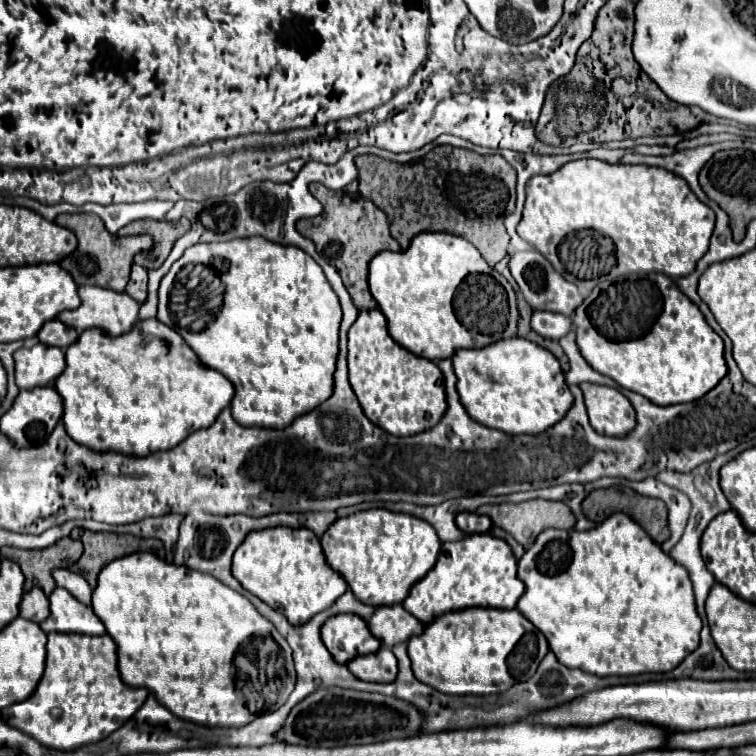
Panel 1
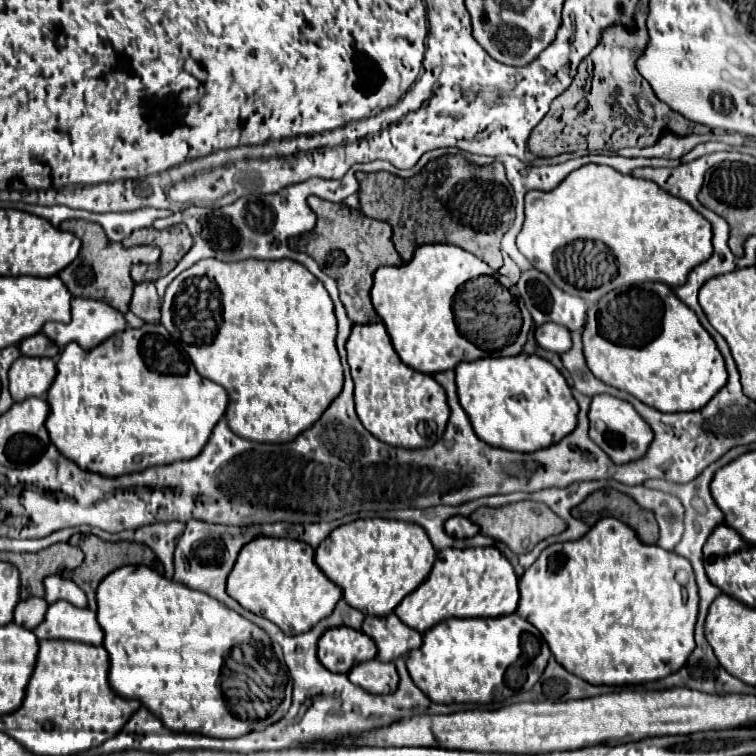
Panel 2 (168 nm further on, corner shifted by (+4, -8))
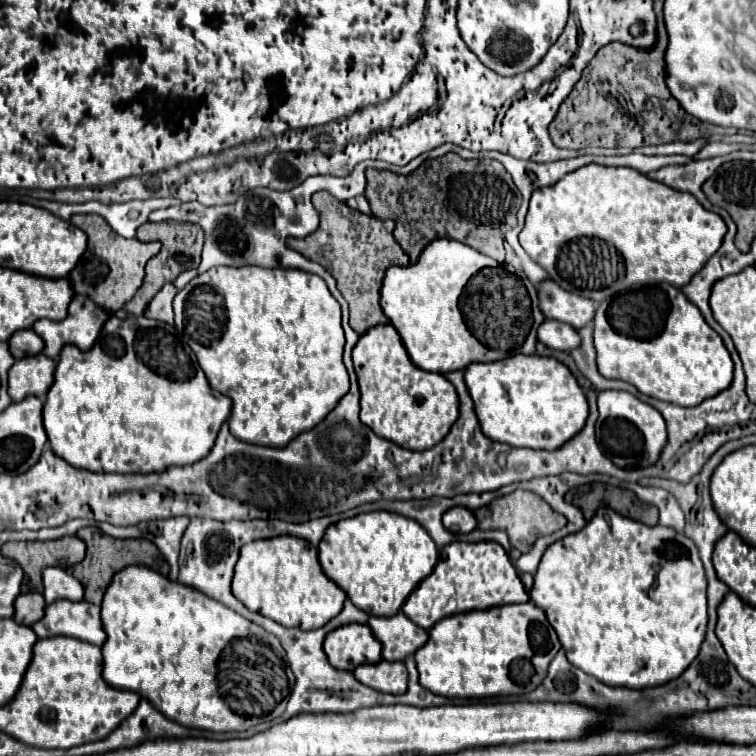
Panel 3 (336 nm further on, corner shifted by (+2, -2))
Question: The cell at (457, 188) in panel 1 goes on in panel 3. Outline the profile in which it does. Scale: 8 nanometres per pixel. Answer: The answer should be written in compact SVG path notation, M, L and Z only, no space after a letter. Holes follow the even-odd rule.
M453 152L425 160L407 176L369 168L365 190L373 216L389 216L395 220L395 240L411 262L417 262L419 252L435 238L459 240L503 262L503 234L517 224L517 210L521 204L521 192L501 162L491 158L463 160Z

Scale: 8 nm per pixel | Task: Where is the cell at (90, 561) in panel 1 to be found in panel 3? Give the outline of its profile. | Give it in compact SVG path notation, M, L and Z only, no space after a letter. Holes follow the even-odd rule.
M97 526L83 528L83 530L77 532L77 536L85 540L85 544L87 544L87 556L85 556L85 560L81 564L73 566L73 574L79 578L79 582L85 588L85 600L89 600L89 602L93 602L97 606L101 604L103 594L105 594L105 588L109 586L113 574L119 572L119 570L123 570L129 564L143 564L143 566L149 566L149 568L153 568L153 570L157 570L159 574L165 574L165 576L169 572L169 566L167 566L163 554L147 538L127 538L127 540L119 540L119 538L107 536Z

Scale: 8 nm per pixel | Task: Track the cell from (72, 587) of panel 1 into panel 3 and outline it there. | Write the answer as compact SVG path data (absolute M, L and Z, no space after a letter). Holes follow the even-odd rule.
M47 568L43 572L43 586L45 586L43 596L45 596L47 604L51 604L59 598L67 598L67 600L83 598L83 586L79 584L79 580L69 576L61 568Z

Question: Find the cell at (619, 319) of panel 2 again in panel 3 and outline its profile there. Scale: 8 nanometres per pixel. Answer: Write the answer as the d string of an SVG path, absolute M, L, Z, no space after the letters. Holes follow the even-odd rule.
M671 284L635 286L603 300L595 312L593 340L597 366L605 378L625 380L657 400L697 406L733 380L733 362L721 336L705 322L699 308Z

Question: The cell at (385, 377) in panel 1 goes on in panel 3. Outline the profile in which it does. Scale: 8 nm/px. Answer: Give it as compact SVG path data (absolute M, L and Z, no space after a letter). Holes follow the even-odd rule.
M379 324L365 332L353 348L353 364L361 390L361 422L367 424L377 436L387 438L407 450L425 450L443 440L459 416L459 400L453 384L435 372L425 372L415 366L401 342L401 336L391 324Z

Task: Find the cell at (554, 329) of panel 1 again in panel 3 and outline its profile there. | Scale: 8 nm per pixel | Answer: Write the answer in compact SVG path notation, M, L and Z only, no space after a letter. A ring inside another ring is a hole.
M545 320L539 326L539 340L553 350L565 350L565 352L577 348L581 342L573 326L565 322L557 322L557 320Z

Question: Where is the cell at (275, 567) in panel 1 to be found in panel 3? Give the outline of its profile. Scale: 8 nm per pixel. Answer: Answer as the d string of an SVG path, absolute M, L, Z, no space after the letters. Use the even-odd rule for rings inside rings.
M295 536L253 540L241 548L231 590L251 612L259 612L285 628L315 630L327 624L343 608L347 594L325 576L317 560L317 548Z

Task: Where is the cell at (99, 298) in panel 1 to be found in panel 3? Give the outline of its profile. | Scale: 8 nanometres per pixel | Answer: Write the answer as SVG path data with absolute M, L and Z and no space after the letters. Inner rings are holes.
M75 294L69 304L69 314L65 320L37 320L33 330L45 342L45 354L53 360L59 358L59 352L65 344L75 344L81 350L89 350L97 340L101 328L109 320L109 312L97 306L91 298Z

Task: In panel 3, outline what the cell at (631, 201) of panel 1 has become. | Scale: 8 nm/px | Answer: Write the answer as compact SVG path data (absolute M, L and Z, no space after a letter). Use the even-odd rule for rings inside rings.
M587 164L567 174L557 184L533 192L519 242L561 288L601 302L609 294L633 284L669 282L677 288L685 286L719 250L725 232L727 226L723 218L703 208L691 194L669 190L669 186L653 182L633 168Z

